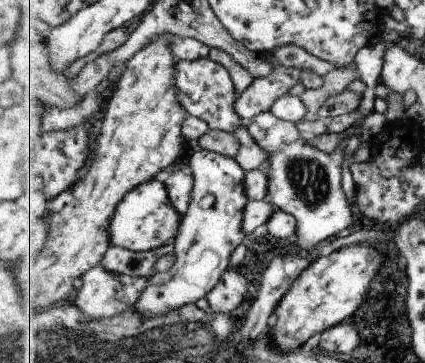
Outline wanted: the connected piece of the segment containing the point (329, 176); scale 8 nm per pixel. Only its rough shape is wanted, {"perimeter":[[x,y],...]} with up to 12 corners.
{"perimeter":[[271,111],[245,124],[269,154],[271,206],[309,250],[353,224],[341,148]]}

